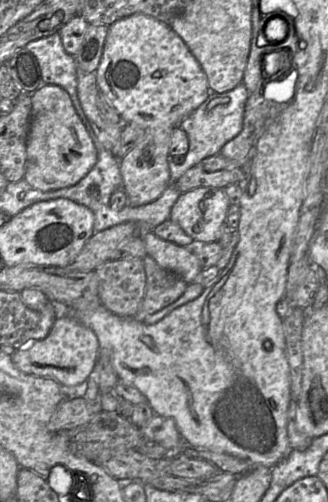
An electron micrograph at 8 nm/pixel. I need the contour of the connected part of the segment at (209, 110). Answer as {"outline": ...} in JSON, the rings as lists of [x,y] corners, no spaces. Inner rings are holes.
{"outline":[[[241,82],[234,89],[224,93],[209,93],[207,99],[191,114],[183,118],[179,127],[183,129],[189,139],[189,149],[181,164],[169,160],[171,181],[177,181],[188,169],[210,156],[220,153],[222,147],[236,137],[242,130],[244,109],[250,93]]]}

